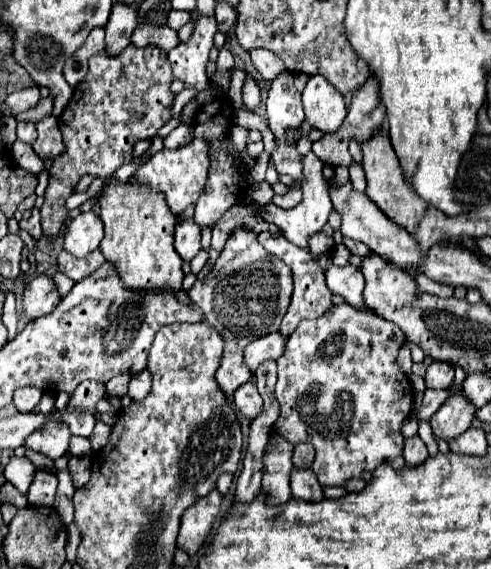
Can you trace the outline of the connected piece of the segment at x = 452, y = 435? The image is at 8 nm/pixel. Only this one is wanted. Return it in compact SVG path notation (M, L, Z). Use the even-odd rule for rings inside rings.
M461 393L449 397L429 421L435 439L445 439L445 441L457 439L459 433L471 427L473 415L475 407L467 403L467 399Z

